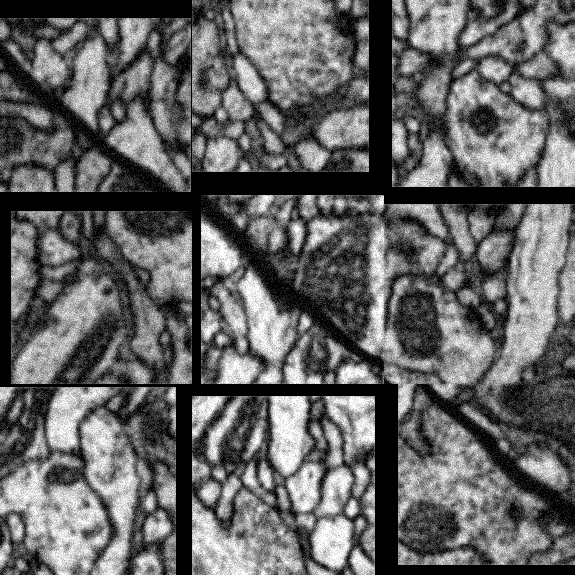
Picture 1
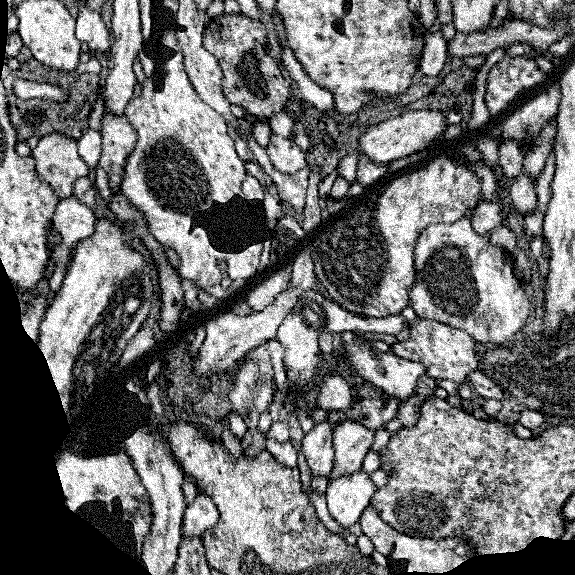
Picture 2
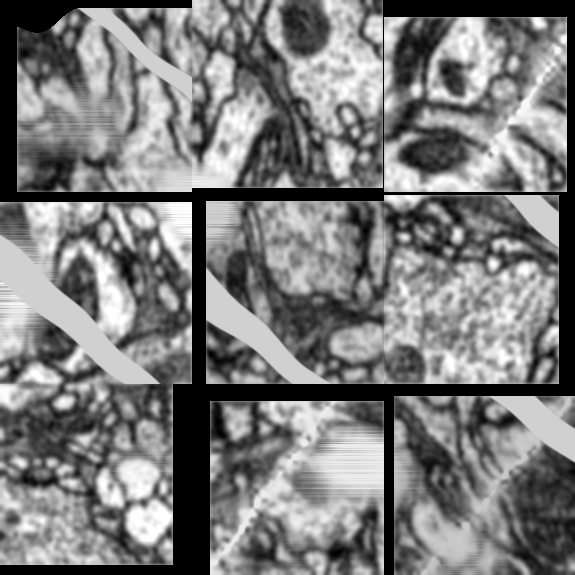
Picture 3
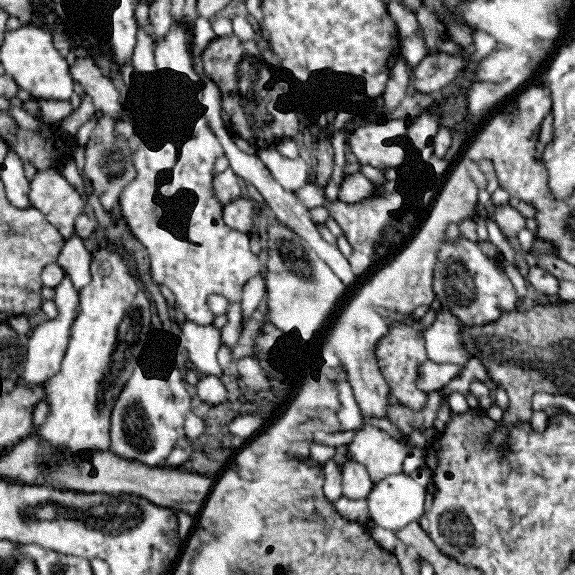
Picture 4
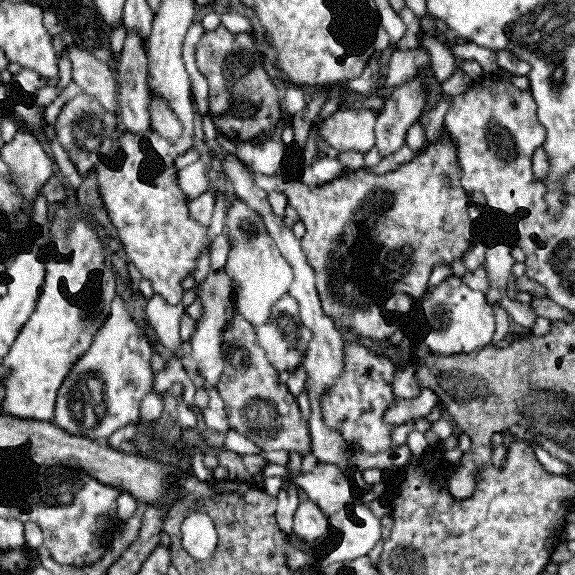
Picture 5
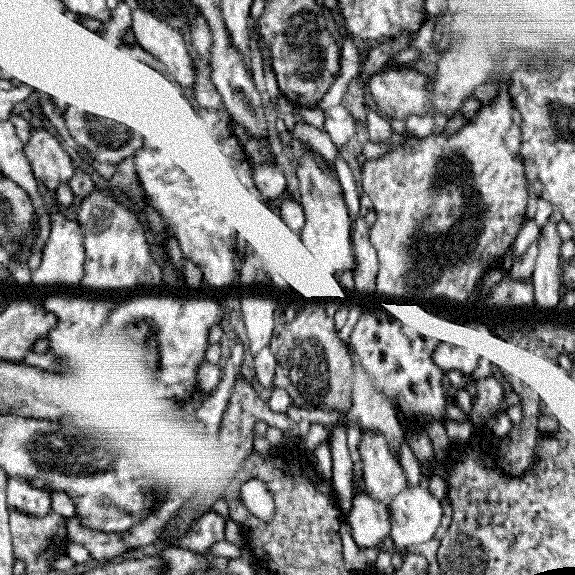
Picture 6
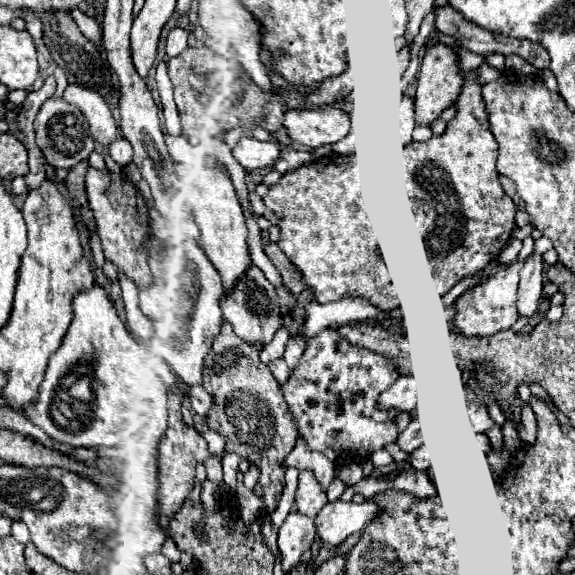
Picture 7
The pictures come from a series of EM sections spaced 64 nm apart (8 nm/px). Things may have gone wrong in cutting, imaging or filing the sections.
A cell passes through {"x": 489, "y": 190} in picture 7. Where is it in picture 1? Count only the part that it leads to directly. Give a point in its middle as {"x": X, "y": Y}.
{"x": 349, "y": 276}

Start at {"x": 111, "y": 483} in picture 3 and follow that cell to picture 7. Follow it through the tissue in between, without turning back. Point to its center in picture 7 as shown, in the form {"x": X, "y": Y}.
{"x": 296, "y": 536}

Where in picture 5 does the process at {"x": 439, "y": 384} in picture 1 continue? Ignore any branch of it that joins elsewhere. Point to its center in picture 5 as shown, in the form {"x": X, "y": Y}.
{"x": 405, "y": 386}

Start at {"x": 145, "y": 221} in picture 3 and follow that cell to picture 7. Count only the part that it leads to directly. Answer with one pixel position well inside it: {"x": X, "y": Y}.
{"x": 529, "y": 291}

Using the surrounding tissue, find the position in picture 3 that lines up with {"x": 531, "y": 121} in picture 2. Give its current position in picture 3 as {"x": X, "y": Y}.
{"x": 344, "y": 522}

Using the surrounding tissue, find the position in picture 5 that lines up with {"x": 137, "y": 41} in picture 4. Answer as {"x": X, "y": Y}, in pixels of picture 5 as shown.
{"x": 127, "y": 27}

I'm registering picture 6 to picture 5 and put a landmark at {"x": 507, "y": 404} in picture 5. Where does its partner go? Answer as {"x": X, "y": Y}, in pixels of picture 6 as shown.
{"x": 561, "y": 344}

